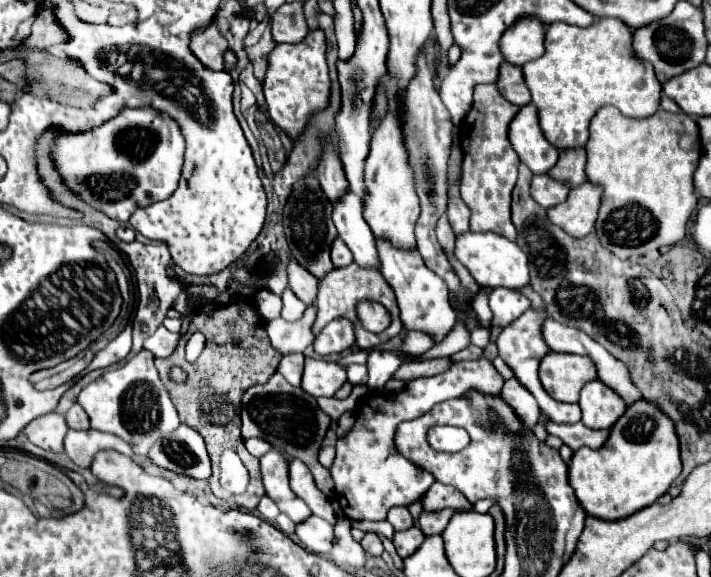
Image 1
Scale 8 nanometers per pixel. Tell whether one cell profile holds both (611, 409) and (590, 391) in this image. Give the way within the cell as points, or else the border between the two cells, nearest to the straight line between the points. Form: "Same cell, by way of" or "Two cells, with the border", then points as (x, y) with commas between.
Same cell, by way of (601, 402)

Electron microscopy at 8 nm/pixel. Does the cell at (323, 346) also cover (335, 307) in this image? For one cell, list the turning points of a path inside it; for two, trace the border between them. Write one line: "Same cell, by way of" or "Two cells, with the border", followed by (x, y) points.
Two cells, with the border (315, 335), (329, 322), (337, 318), (344, 318), (353, 325), (355, 345)

